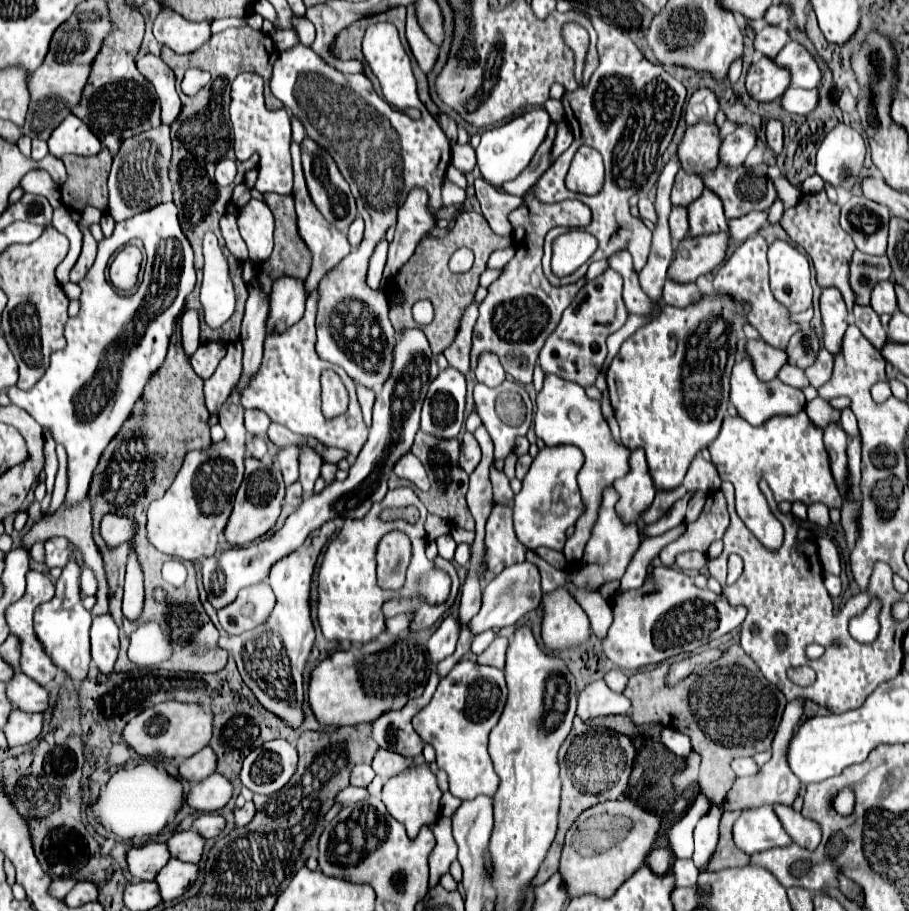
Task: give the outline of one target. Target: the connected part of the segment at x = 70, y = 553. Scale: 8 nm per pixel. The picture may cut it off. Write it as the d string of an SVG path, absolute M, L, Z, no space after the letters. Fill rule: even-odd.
M52 537L46 541L46 565L52 567L64 567L70 557L78 557L78 565L84 565L82 553L78 553L78 547L68 541L66 537Z

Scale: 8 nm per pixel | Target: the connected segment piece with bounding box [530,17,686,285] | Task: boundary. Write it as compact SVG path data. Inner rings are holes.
M598 17L592 19L592 23L598 33L600 65L592 73L588 85L580 87L578 93L564 93L562 97L564 107L568 103L574 113L572 117L576 117L578 121L578 137L575 137L566 153L562 153L554 161L554 165L540 177L540 181L530 189L530 195L542 203L558 203L564 199L578 199L586 203L592 209L592 220L584 229L598 239L598 249L592 259L570 277L558 277L552 273L550 265L551 243L561 234L561 227L550 230L544 240L542 268L552 285L568 285L578 281L586 275L586 269L592 261L610 257L620 249L630 251L630 255L634 257L634 271L642 271L650 255L652 231L642 225L640 219L634 219L630 215L628 199L640 191L650 191L654 187L662 171L662 155L672 141L686 99L686 87L678 79L674 79L662 65L650 63L644 53L634 45L634 41L630 41L630 37ZM580 145L592 145L604 157L606 183L604 189L594 197L570 193L564 185L566 169Z

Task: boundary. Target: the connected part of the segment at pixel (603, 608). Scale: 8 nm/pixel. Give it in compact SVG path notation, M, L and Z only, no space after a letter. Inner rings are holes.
M576 591L574 597L578 599L580 607L586 611L586 615L590 617L590 623L592 623L592 631L594 635L604 641L606 639L606 633L612 625L612 607L610 603L600 595L600 593L586 593L586 591Z

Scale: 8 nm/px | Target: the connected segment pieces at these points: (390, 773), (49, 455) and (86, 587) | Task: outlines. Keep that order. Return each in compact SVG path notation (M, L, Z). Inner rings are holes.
M378 749L374 761L372 761L372 769L376 771L376 775L380 775L382 779L390 779L398 773L404 773L406 769L410 769L410 765L414 765L412 759L402 757L400 753L394 751L386 751L386 749Z
M44 429L44 439L46 439L46 469L44 469L44 475L46 475L46 497L42 499L42 513L48 511L50 507L50 501L52 501L52 491L54 491L54 479L56 479L56 471L58 471L58 459L56 459L56 443L52 441L52 437L46 433Z
M84 567L84 569L82 569L80 589L82 589L82 593L84 593L84 595L96 595L96 591L98 591L98 581L96 581L96 577L94 577L92 569L88 569L88 567Z

